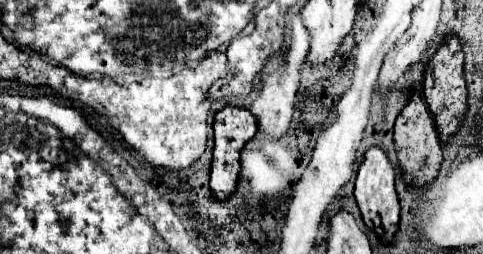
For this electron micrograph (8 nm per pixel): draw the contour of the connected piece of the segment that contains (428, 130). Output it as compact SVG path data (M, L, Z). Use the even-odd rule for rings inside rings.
M420 90L410 92L410 100L402 108L402 112L398 114L396 126L394 126L394 142L396 142L396 152L398 152L400 166L404 170L406 184L424 186L438 176L438 170L440 170L440 164L442 164L440 140L438 140L434 118L432 118Z

